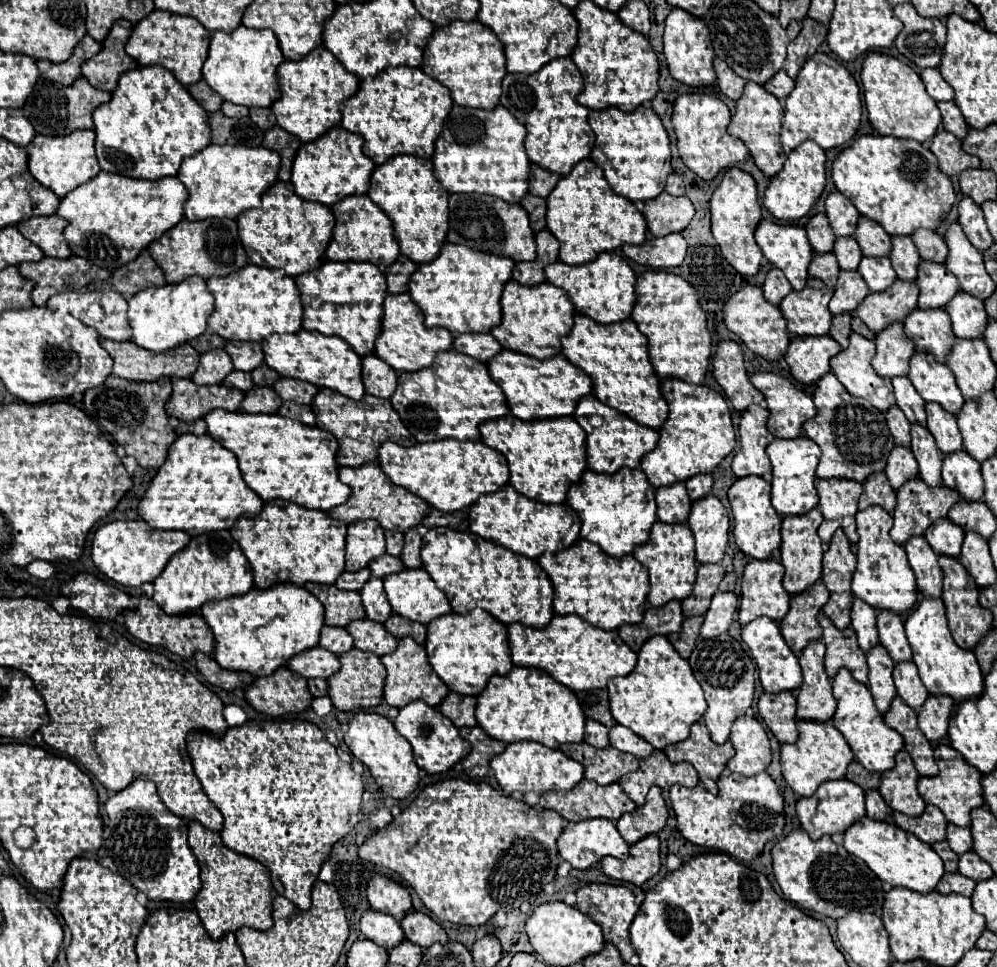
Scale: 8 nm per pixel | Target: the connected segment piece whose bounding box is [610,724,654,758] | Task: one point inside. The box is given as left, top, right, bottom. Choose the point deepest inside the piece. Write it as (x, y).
(621, 738)

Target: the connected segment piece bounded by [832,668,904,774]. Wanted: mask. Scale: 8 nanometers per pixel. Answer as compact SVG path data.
M840 670L834 680L832 680L832 690L834 690L834 698L838 702L836 714L832 718L832 724L842 732L842 736L846 738L846 742L850 744L856 760L870 772L886 772L894 768L894 756L904 748L904 738L886 726L884 718L878 714L874 702L872 702L872 694L868 690L868 686L856 682L848 670Z

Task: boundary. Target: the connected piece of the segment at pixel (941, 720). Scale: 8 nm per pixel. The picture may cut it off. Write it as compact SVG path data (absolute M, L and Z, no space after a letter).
M930 696L918 712L918 724L924 736L934 744L948 734L948 722L952 716L954 700L942 696Z

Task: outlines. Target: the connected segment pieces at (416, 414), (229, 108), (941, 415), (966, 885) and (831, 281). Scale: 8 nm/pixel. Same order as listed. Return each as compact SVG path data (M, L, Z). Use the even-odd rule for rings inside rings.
M456 350L440 352L432 366L422 368L418 372L402 372L398 378L398 388L390 398L394 410L400 414L402 422L410 430L410 434L418 442L436 442L436 440L480 440L480 426L488 420L502 418L510 412L506 406L506 396L502 388L490 378L488 366L470 358L466 354L458 354ZM412 378L420 384L420 398L408 400L402 394L404 380Z
M224 102L222 104L222 112L226 114L226 116L232 116L232 118L244 118L244 116L248 116L248 108L244 108L244 106L236 106L236 104L230 104L230 102Z
M926 404L928 412L928 430L936 440L936 446L942 454L954 454L964 450L962 436L956 424L956 418L942 410L938 404Z
M946 872L946 874L942 876L942 880L940 880L940 884L938 884L936 890L938 890L940 894L962 894L962 896L972 896L974 886L976 886L974 880L962 876L962 874L958 874L958 872L954 872L954 874L948 874L948 872Z
M832 252L830 254L814 254L814 260L812 260L808 272L812 278L820 278L822 282L826 282L826 286L830 286L834 290L838 274L840 274L840 266Z

